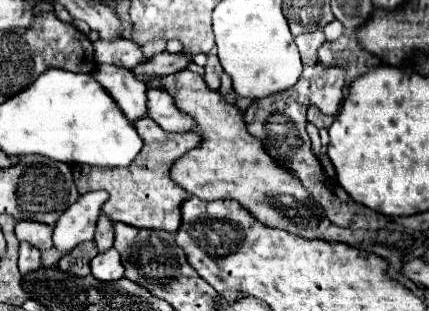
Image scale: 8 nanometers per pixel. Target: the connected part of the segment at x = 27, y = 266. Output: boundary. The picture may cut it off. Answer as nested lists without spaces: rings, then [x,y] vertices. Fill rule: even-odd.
[[[20,242],[20,260],[18,268],[22,274],[40,268],[40,250],[32,248],[28,242]]]

